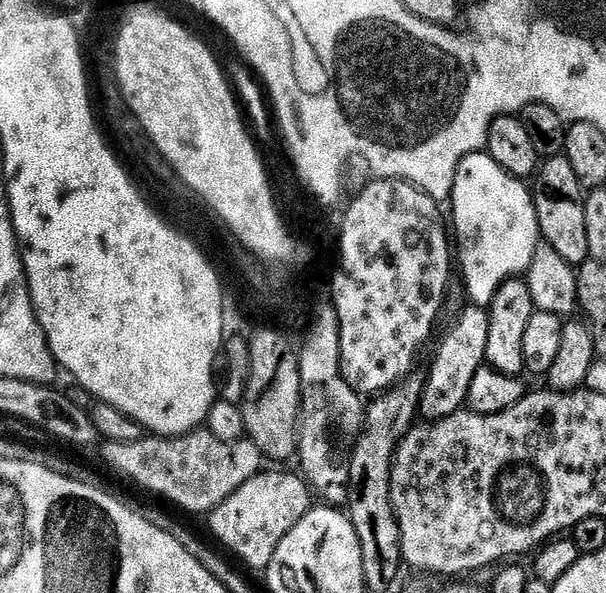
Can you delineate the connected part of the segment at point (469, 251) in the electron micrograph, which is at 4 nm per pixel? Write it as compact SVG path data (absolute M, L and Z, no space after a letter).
M491 154L467 156L456 182L454 205L456 220L460 223L460 244L458 240L458 264L464 267L464 282L473 305L488 306L495 299L500 287L513 278L520 278L532 267L536 251L541 247L540 222L536 217L536 201L528 193L529 185L517 180L503 168Z

